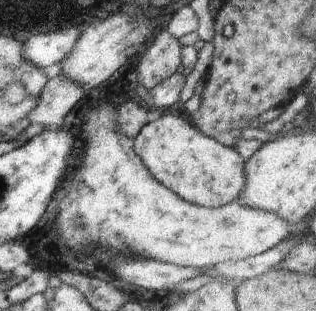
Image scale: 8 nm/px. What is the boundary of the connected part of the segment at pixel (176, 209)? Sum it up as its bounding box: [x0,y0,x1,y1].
[55,102,294,268]

